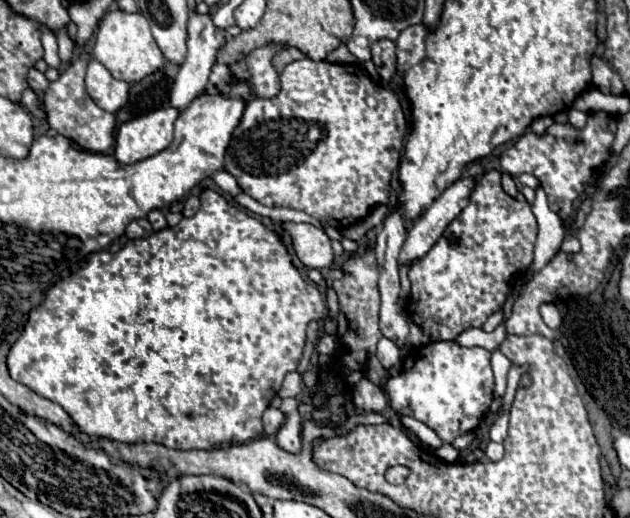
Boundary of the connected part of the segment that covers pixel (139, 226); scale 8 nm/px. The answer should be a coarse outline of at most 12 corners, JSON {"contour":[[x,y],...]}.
{"contour":[[136,219],[126,227],[126,237],[138,239],[152,235],[146,219]]}

